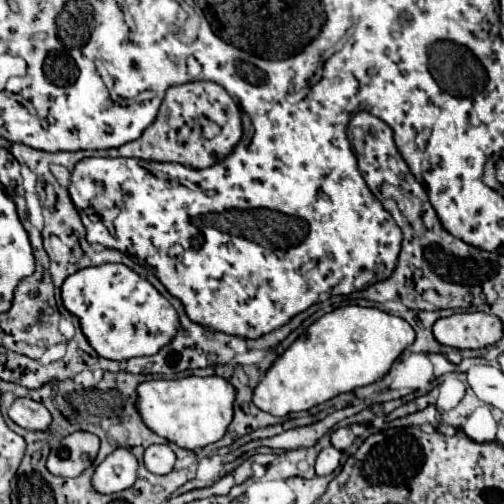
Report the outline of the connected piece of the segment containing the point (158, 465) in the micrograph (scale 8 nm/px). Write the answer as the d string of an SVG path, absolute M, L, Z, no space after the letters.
M152 444L144 452L144 464L152 474L168 474L174 468L176 454L164 444Z

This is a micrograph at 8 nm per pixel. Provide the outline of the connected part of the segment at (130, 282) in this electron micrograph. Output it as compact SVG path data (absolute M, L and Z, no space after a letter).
M102 264L78 270L76 274L68 276L62 284L62 302L66 310L80 320L80 328L96 350L98 356L108 360L130 360L134 356L150 356L156 354L164 344L168 344L178 328L178 314L174 306L140 274L132 272L124 264Z

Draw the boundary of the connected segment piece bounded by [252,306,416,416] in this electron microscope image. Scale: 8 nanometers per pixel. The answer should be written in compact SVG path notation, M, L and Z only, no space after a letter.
M342 306L310 324L308 334L290 348L262 374L254 388L252 402L272 416L310 410L342 392L372 384L384 378L394 360L414 342L412 326L400 316L378 308Z

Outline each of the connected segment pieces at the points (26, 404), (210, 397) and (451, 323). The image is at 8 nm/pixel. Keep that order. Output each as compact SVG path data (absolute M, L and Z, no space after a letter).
M16 398L8 410L8 416L26 430L46 430L52 416L50 412L30 398Z
M186 376L182 380L148 380L138 388L136 410L144 424L180 448L196 450L218 442L232 422L234 388L220 376Z
M462 312L448 318L438 318L434 324L434 338L458 350L484 348L502 338L502 322L486 312Z

